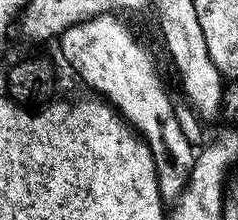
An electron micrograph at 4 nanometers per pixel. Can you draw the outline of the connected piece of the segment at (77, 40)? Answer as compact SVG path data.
M103 16L69 26L60 36L62 58L94 89L91 91L95 95L109 102L142 135L154 157L162 201L172 204L188 184L196 150L180 130L175 103L166 95L149 52L120 19Z

